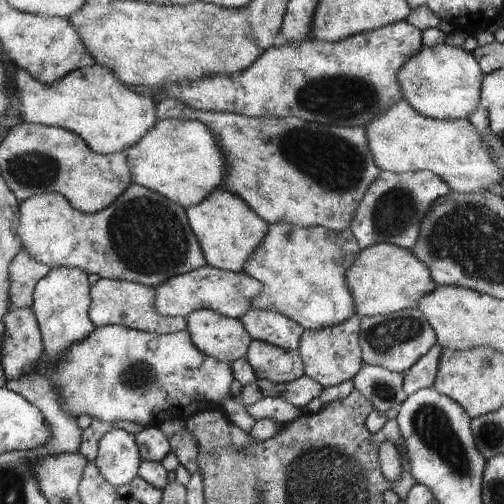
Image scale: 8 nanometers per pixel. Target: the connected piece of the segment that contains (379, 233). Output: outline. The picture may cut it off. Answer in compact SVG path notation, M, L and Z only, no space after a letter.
M381 170L376 182L358 203L349 229L356 237L361 250L378 243L390 243L412 251L420 239L421 223L433 206L448 197L452 189L437 173L416 171L396 173Z

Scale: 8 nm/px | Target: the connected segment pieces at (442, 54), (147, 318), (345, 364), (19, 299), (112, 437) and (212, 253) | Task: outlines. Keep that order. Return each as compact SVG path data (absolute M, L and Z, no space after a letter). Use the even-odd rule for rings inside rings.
M447 43L422 48L417 55L404 64L398 72L398 80L401 83L402 99L407 100L422 116L433 119L468 119L468 116L477 110L480 103L481 84L484 79L480 62L473 53L461 47L450 46Z
M101 278L93 286L94 324L98 327L108 325L122 325L136 330L155 332L161 335L189 330L189 320L184 317L162 316L158 312L158 290L154 286L140 284L134 281Z
M358 314L346 320L345 323L337 324L336 327L305 330L298 348L301 359L304 361L305 375L318 381L318 384L323 385L324 388L352 380L362 366L358 334L361 334Z
M24 247L21 254L13 263L13 288L10 296L13 297L13 304L18 308L33 308L37 286L42 279L53 271L50 265L42 264L36 260L30 250Z
M113 428L103 436L97 456L98 468L106 480L116 486L124 486L141 476L142 452L136 434Z
M224 186L218 187L204 203L190 207L189 217L205 248L209 265L220 270L244 272L250 256L264 242L269 234L270 224L259 213Z

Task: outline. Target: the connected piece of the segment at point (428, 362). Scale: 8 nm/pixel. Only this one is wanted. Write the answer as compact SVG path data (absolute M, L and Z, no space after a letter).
M436 344L430 348L412 368L409 368L404 374L406 382L404 384L408 395L414 394L425 388L432 388L435 378L438 374L438 364L440 362L440 354L444 349Z

